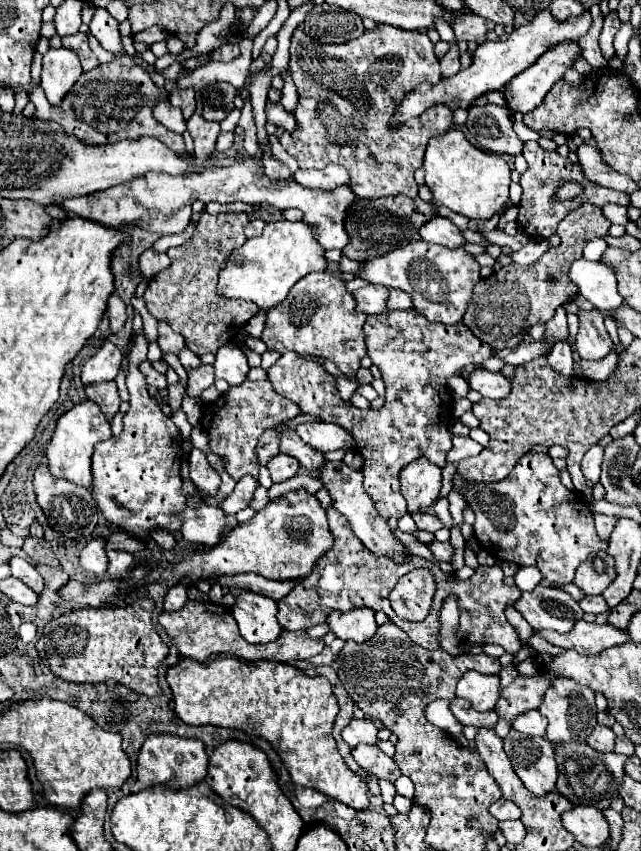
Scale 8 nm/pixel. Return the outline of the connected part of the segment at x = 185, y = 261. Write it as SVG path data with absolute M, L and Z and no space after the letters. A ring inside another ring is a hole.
M200 215L194 235L180 247L170 247L170 267L150 279L144 293L148 313L168 323L176 333L186 337L186 345L198 357L216 353L222 345L242 333L244 325L260 311L256 303L242 299L218 299L218 273L230 257L230 251L244 245L244 227L248 215Z

